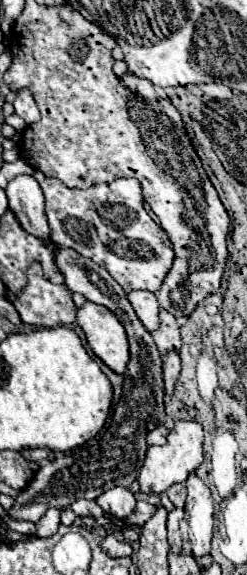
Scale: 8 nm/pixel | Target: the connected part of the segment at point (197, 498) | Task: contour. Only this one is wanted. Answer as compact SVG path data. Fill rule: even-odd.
M189 474L187 482L187 504L185 514L189 522L189 540L195 558L209 554L213 536L213 496L209 486L197 476Z

